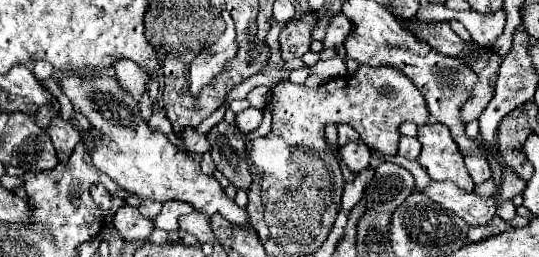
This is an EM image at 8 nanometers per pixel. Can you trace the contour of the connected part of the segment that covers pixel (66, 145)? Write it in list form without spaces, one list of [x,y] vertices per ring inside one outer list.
[[[54,117],[54,121],[48,125],[46,129],[48,137],[52,139],[54,147],[56,147],[56,153],[58,153],[58,159],[64,163],[68,161],[68,157],[72,155],[76,143],[80,141],[80,133],[64,119],[60,117]]]

